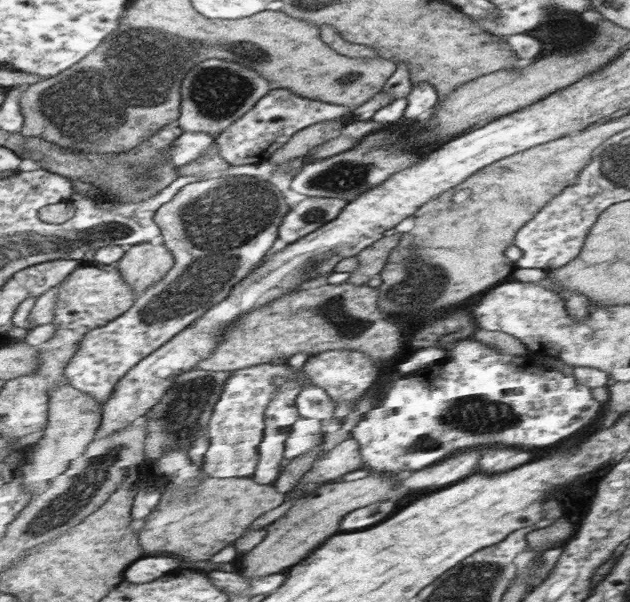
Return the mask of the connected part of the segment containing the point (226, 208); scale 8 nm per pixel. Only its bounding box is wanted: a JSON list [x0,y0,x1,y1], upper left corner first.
[65,176,291,406]

